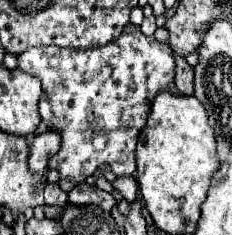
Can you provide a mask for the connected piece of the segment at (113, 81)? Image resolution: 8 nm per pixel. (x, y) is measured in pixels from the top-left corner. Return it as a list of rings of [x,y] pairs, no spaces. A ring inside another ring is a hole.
[[[126,24],[122,34],[110,44],[74,50],[76,48],[42,46],[18,56],[18,70],[42,80],[46,96],[40,98],[42,120],[62,132],[62,148],[50,158],[48,166],[60,172],[58,184],[64,192],[82,184],[100,164],[108,164],[114,176],[134,174],[138,134],[146,126],[154,96],[164,90],[176,92],[170,48],[154,36],[144,36],[134,24]]]

